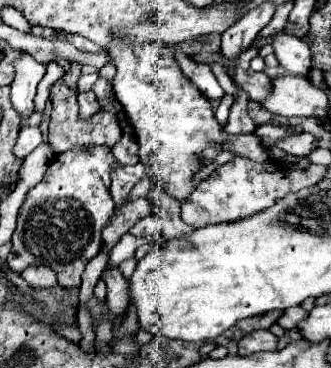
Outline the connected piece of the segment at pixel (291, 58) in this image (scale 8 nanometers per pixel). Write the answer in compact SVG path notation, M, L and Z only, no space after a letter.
M275 35L273 41L275 57L279 59L279 65L293 73L293 75L307 75L311 69L311 49L307 41L291 37L291 35Z

